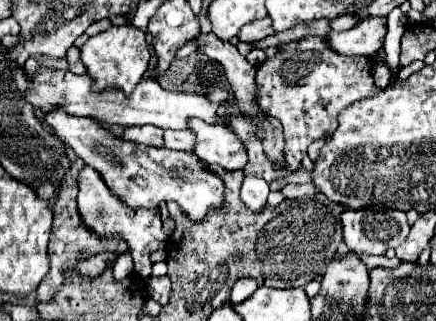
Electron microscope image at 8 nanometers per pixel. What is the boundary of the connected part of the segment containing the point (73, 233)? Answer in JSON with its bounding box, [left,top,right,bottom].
[37,159,127,301]

